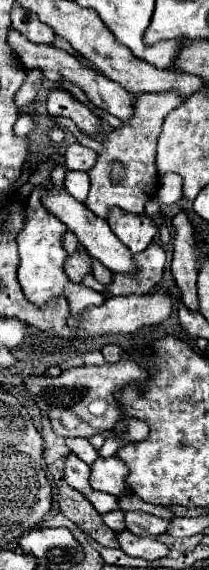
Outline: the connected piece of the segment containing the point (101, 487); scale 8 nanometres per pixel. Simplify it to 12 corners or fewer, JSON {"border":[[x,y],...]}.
{"border":[[98,457],[90,485],[116,497],[130,495],[128,467],[118,457]]}

